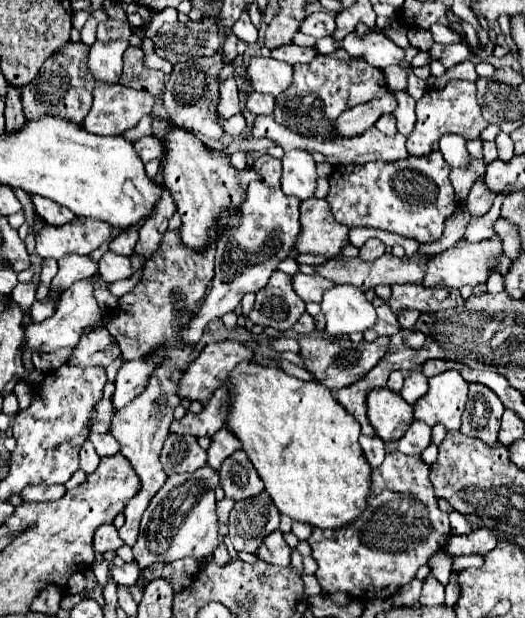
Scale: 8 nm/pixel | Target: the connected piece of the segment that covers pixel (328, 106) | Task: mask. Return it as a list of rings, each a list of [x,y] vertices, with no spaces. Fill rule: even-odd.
[[[338,49],[330,55],[318,55],[310,63],[296,65],[292,87],[284,91],[284,95],[276,97],[274,119],[298,135],[332,137],[334,121],[346,109],[368,103],[370,99],[384,95],[384,91],[388,91],[388,85],[378,67],[360,57],[350,57],[344,49]]]

